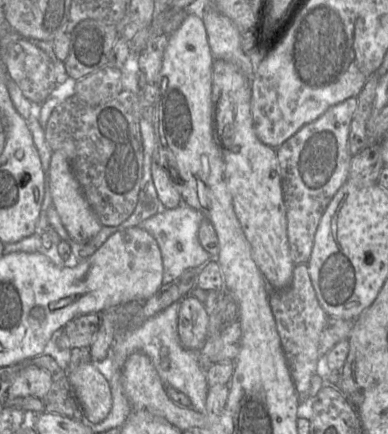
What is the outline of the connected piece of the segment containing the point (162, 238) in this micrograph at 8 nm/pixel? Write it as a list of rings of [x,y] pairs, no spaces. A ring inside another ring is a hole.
[[[181,204],[175,209],[162,209],[156,215],[136,226],[150,233],[158,243],[164,268],[163,283],[172,282],[189,268],[199,268],[200,270],[212,259],[201,246],[198,238],[198,230],[204,219],[206,218],[200,211]]]

